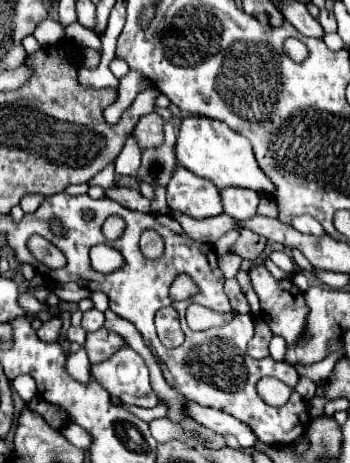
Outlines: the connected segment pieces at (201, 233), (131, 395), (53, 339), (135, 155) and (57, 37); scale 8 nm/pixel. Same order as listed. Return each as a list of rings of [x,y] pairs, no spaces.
[[[171,211],[171,215],[181,223],[181,227],[193,239],[205,241],[205,243],[215,243],[227,231],[237,229],[237,221],[231,215],[227,215],[227,213],[205,219],[193,219],[193,217],[187,217],[185,213],[181,215],[181,213],[175,213],[175,211]]]
[[[127,345],[111,359],[91,365],[91,373],[111,395],[117,395],[123,405],[155,407],[159,401],[151,389],[145,361]]]
[[[53,317],[53,319],[49,319],[49,321],[45,321],[41,327],[39,327],[39,331],[37,331],[37,335],[39,335],[39,339],[41,341],[47,341],[47,343],[57,343],[59,341],[59,335],[61,335],[61,319],[59,317]]]
[[[131,133],[119,153],[119,157],[115,159],[115,171],[119,175],[131,175],[131,177],[137,177],[137,167],[141,163],[141,149],[135,141],[135,135]]]
[[[47,17],[37,29],[35,29],[35,39],[41,43],[41,47],[45,49],[49,49],[49,47],[55,47],[55,45],[59,45],[63,39],[65,39],[65,31],[63,31],[63,27],[55,21],[55,19],[51,19],[51,17]]]

